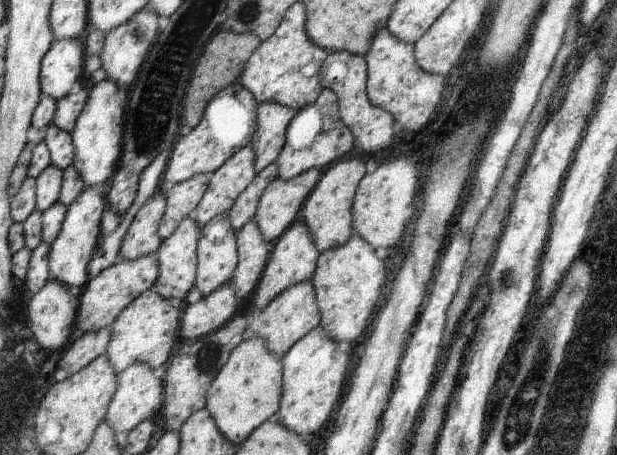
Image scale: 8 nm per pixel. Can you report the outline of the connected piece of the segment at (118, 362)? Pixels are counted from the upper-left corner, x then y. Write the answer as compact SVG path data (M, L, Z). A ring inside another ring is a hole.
M154 289L143 292L111 326L111 343L107 355L111 358L115 373L121 375L133 364L149 364L159 370L169 358L173 358L173 348L177 344L179 332L179 308L173 300L163 298Z

